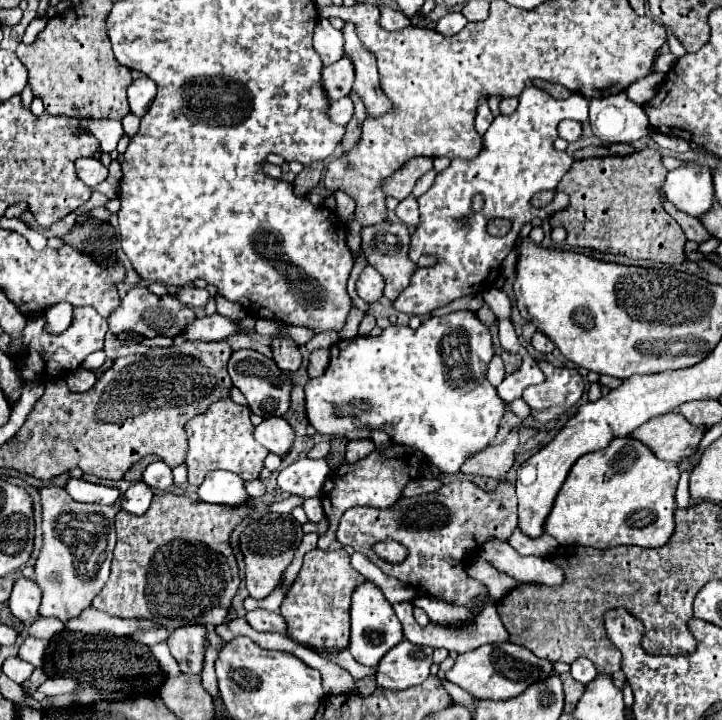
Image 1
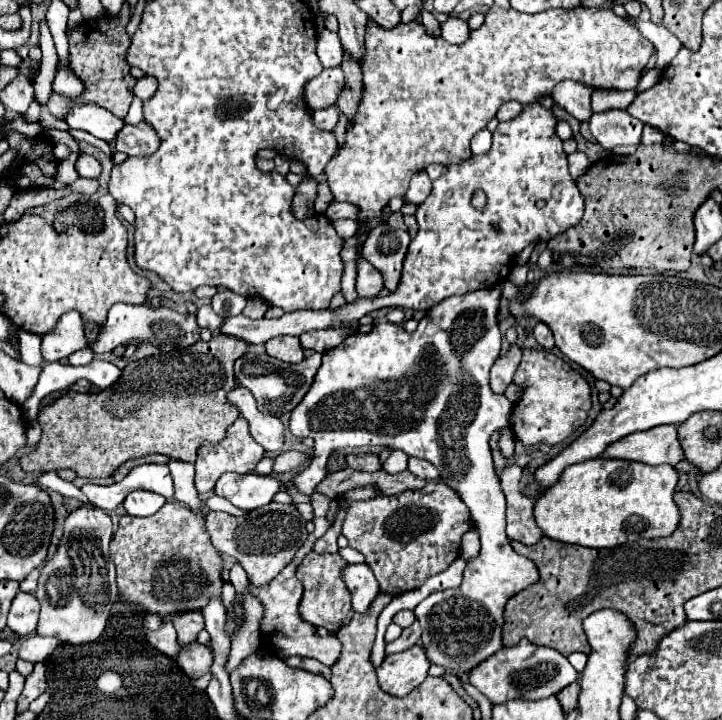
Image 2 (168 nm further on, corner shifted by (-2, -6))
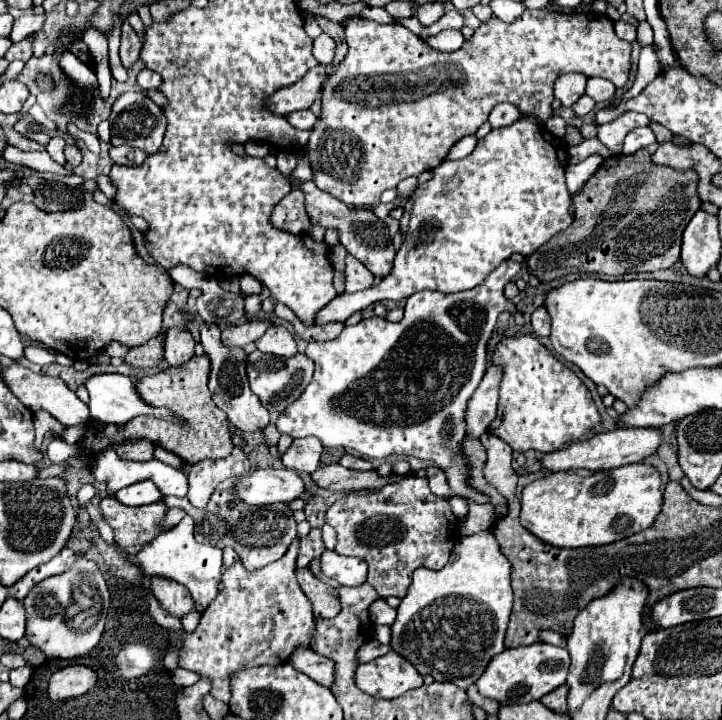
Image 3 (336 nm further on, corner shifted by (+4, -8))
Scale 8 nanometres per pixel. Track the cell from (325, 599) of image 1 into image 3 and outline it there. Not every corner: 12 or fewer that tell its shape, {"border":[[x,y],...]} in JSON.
{"border":[[308,566],[296,578],[314,616],[338,616],[340,600]]}

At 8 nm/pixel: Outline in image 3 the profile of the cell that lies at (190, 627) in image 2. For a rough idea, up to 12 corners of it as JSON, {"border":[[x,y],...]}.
{"border":[[152,578],[152,594],[174,618],[194,610],[186,586]]}

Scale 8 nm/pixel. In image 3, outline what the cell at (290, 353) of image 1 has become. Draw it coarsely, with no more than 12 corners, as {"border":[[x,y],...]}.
{"border":[[270,326],[256,340],[260,352],[296,356],[296,342],[284,326]]}

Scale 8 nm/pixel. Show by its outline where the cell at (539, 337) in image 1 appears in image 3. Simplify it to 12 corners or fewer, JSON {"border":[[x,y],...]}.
{"border":[[544,306],[532,314],[532,330],[538,338],[550,336],[550,316]]}

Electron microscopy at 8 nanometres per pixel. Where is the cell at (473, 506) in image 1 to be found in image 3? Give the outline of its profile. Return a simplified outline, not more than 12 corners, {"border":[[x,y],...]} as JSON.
{"border":[[408,476],[326,512],[336,552],[404,598],[458,542],[448,498]]}

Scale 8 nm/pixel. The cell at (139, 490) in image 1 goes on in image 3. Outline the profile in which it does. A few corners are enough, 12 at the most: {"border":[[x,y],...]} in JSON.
{"border":[[150,480],[126,486],[114,496],[124,506],[146,506],[162,500]]}

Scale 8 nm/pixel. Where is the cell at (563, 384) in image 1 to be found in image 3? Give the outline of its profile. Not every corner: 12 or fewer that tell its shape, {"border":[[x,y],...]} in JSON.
{"border":[[502,338],[490,432],[556,452],[600,422],[538,338]]}

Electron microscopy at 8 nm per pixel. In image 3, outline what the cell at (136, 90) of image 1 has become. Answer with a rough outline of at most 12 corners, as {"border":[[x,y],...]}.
{"border":[[146,68],[138,74],[142,92],[158,88],[162,78]]}

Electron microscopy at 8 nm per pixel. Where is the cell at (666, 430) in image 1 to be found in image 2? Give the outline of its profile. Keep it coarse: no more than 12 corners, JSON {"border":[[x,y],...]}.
{"border":[[654,426],[612,442],[604,458],[678,464],[676,426]]}

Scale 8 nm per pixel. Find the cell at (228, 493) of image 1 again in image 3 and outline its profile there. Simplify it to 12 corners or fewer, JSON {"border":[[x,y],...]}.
{"border":[[288,468],[254,470],[234,482],[244,504],[292,502],[304,492]]}

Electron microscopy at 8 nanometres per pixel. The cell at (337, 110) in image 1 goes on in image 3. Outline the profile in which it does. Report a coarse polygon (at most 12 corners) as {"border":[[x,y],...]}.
{"border":[[312,110],[288,114],[294,128],[312,130],[318,116]]}

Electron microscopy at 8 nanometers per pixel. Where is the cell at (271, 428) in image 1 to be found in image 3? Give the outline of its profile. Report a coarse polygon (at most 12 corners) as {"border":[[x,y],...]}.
{"border":[[200,324],[208,388],[234,428],[262,432],[270,416],[250,392],[244,348],[226,348]]}

